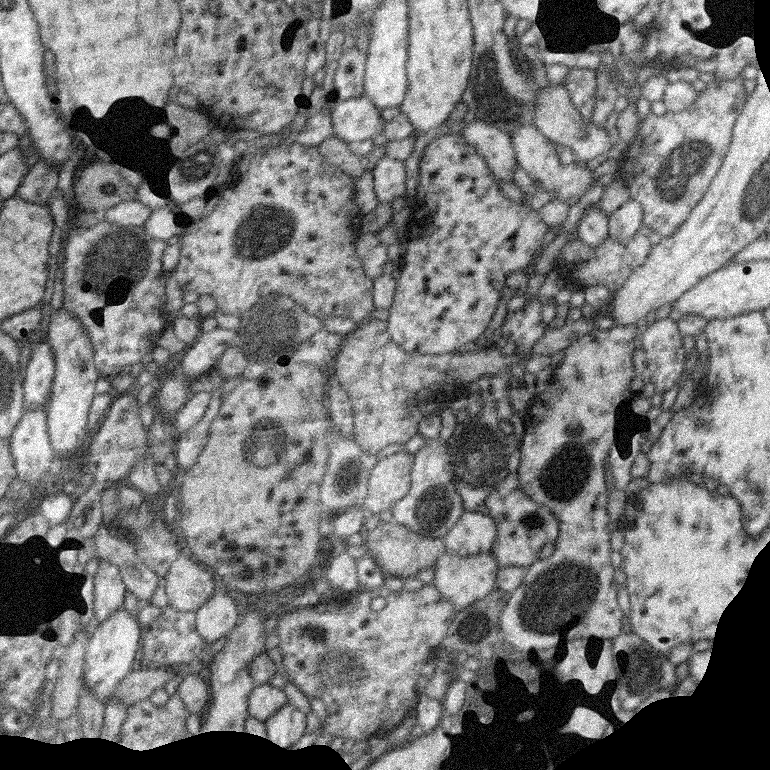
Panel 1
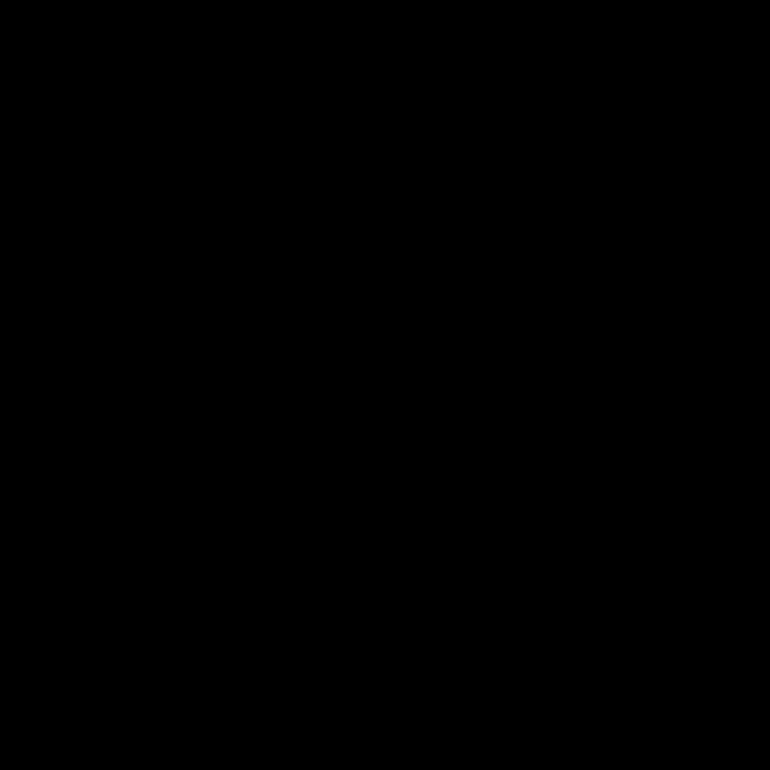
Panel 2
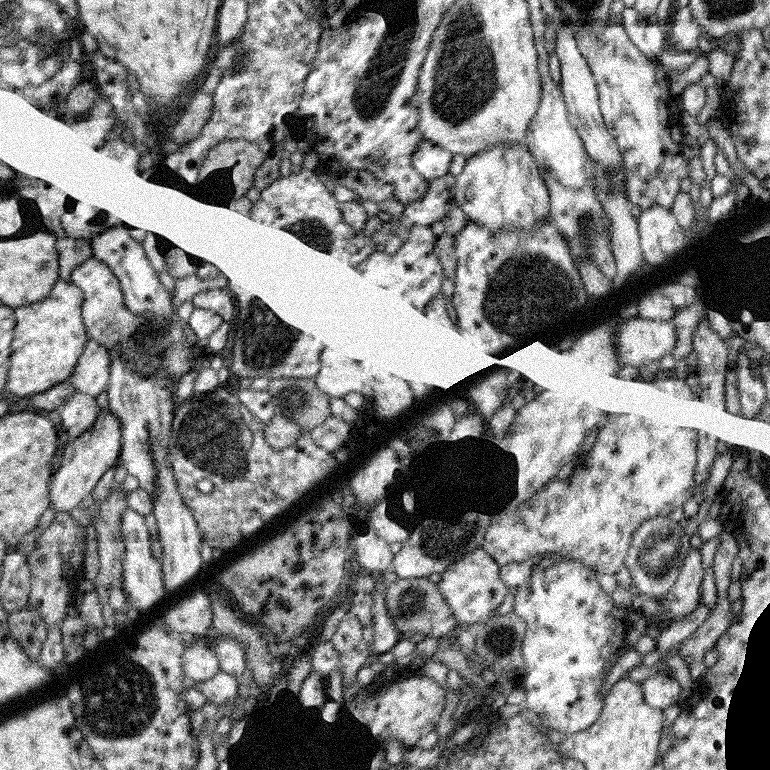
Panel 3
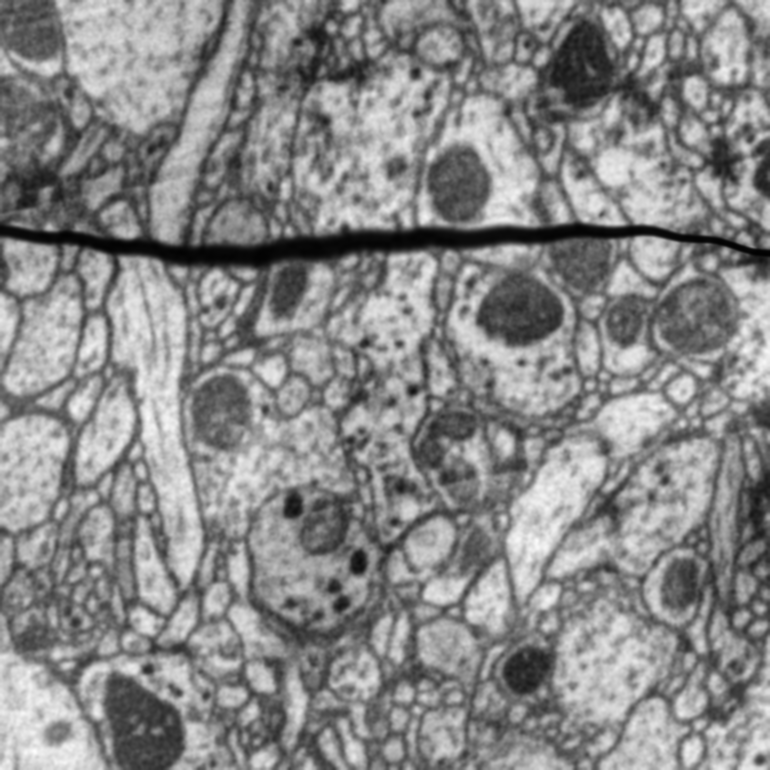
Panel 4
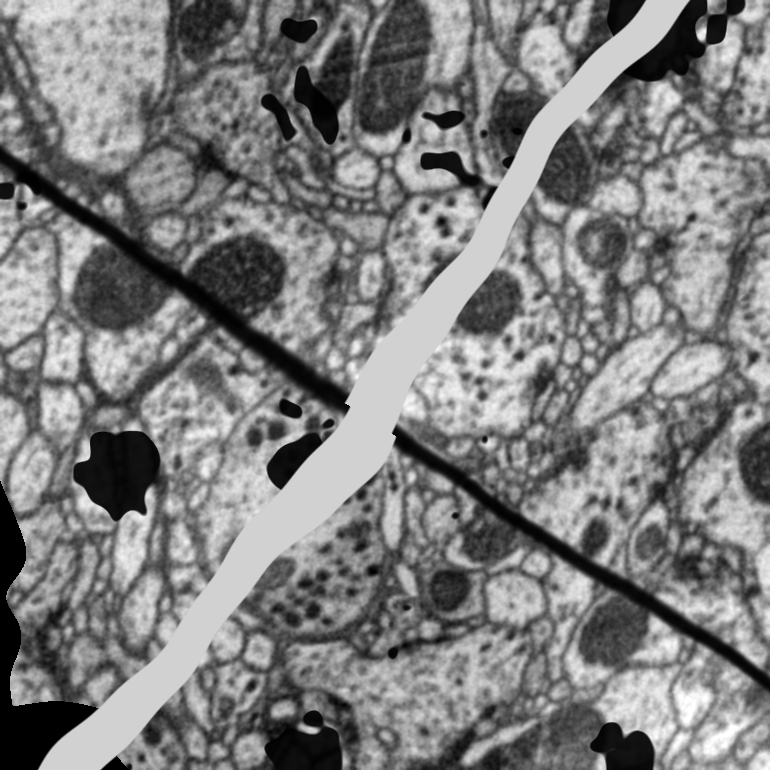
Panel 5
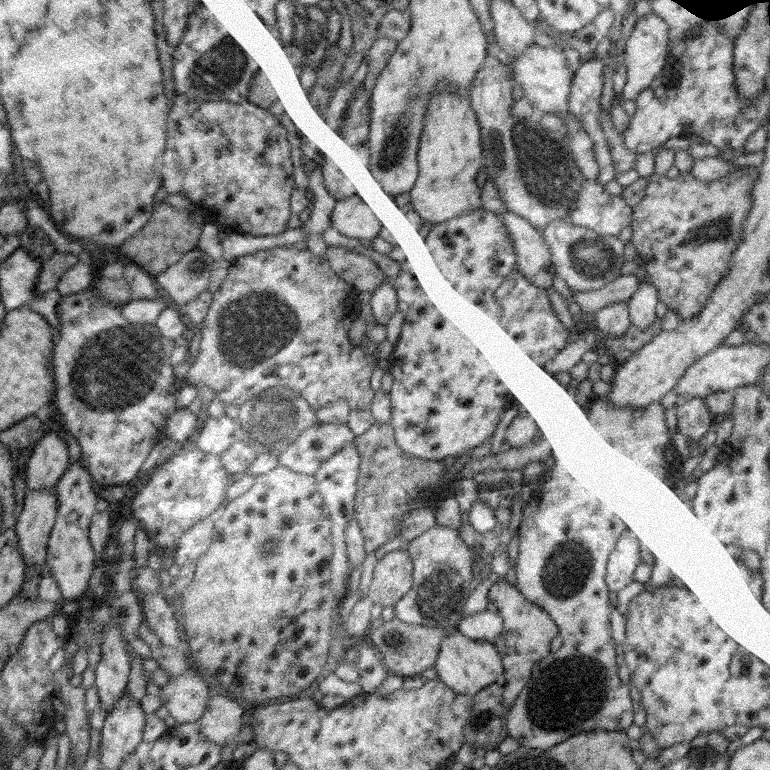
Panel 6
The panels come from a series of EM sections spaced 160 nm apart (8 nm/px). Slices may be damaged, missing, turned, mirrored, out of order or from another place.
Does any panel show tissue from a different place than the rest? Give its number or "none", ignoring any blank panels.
none

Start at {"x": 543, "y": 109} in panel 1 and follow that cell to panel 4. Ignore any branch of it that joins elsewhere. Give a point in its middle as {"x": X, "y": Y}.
{"x": 655, "y": 253}

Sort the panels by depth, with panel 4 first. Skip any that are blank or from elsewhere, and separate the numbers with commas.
4, 3, 5, 6, 1

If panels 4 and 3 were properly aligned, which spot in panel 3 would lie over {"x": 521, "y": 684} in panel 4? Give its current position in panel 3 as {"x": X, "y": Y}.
{"x": 501, "y": 652}

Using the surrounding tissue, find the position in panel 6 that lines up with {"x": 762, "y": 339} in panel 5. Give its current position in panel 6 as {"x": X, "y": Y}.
{"x": 768, "y": 357}

